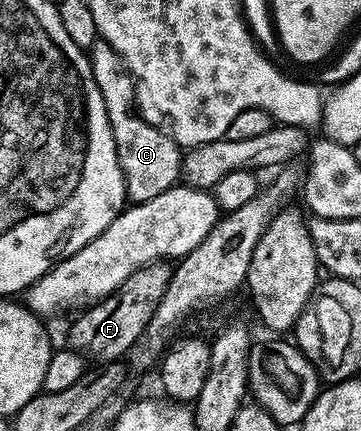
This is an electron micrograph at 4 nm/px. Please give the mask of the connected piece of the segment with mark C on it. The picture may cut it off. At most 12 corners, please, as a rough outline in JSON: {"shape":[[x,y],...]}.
{"shape":[[98,38],[103,94],[125,195],[151,202],[182,179],[183,149],[137,116],[133,75]]}

